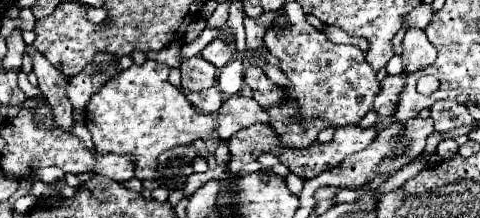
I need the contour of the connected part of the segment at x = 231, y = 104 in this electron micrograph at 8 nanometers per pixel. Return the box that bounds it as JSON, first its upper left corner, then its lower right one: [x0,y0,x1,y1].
[218,95,268,139]

